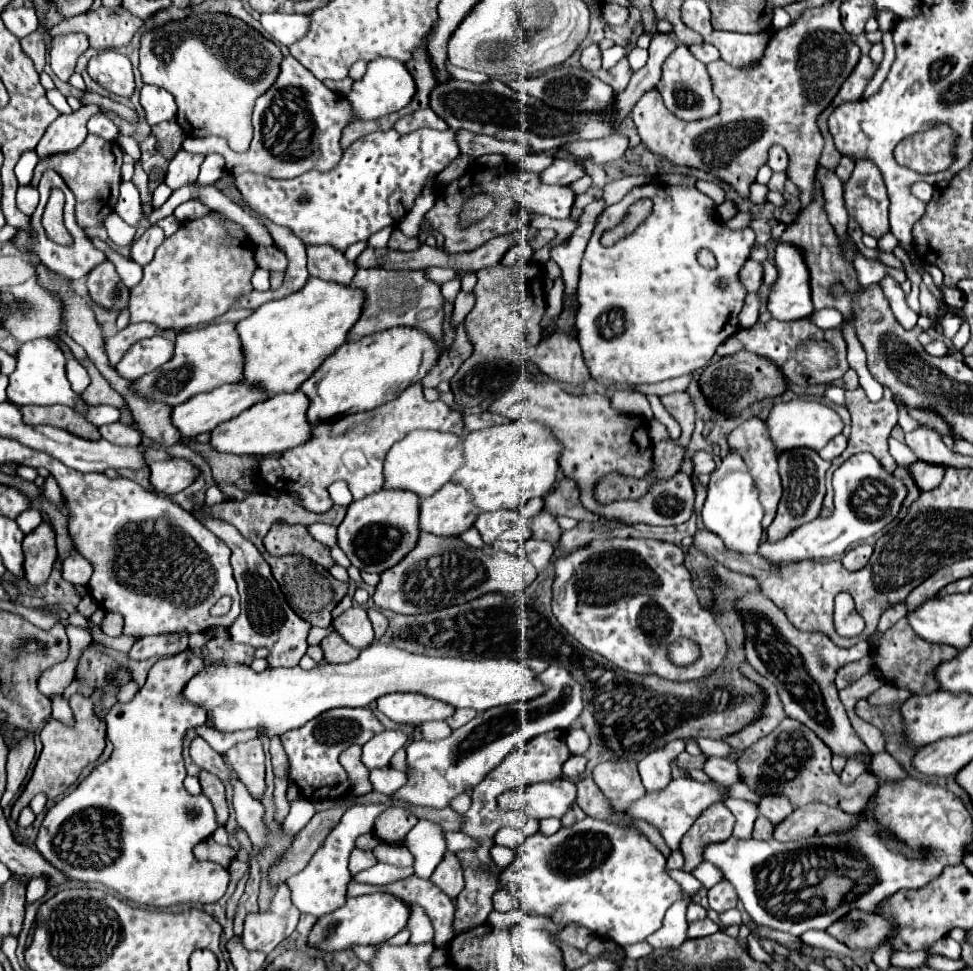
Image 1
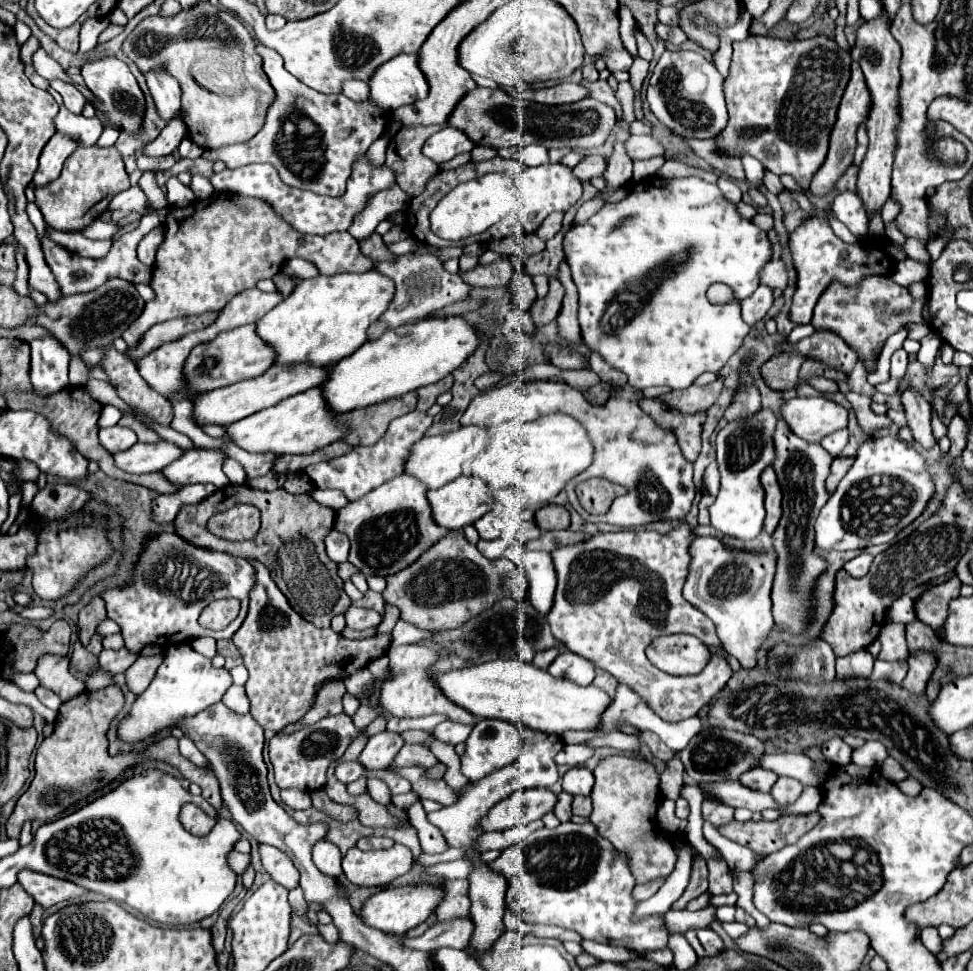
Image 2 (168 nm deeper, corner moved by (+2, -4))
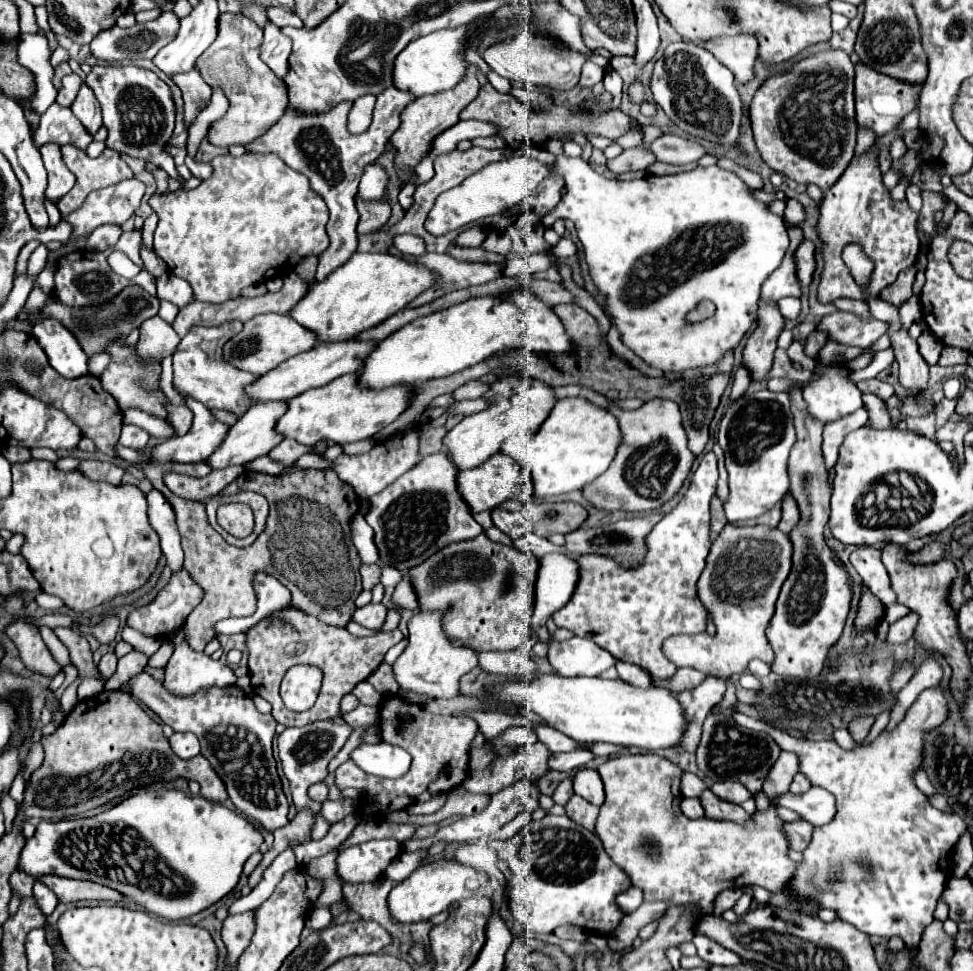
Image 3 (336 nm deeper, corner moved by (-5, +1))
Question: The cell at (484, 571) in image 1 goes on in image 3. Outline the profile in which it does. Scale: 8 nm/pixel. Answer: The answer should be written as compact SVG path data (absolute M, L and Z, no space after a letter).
M480 534L472 540L454 542L438 550L426 562L410 568L408 572L414 580L420 610L444 612L444 632L448 634L448 638L460 640L466 646L478 648L480 652L516 650L530 638L528 622L516 622L516 620L522 620L524 614L530 614L534 610L534 582L538 578L538 558L534 554L520 552L514 546L502 546L490 542L484 534Z

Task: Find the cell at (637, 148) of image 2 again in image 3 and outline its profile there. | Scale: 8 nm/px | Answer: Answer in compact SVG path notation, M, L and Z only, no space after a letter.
M674 134L660 136L650 144L650 150L660 162L668 162L668 164L698 162L706 154L706 148L696 140L674 136Z

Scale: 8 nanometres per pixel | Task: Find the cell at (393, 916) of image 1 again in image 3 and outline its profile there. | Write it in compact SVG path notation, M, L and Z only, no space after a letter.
M498 855L494 856L494 864L490 862L488 866L482 866L482 868L472 868L472 866L466 866L466 864L460 864L456 860L436 860L436 862L426 862L422 866L418 866L404 882L400 882L398 886L394 886L394 890L390 892L388 896L388 906L390 906L390 912L392 916L398 920L398 922L422 922L422 920L430 920L434 914L440 914L444 910L450 912L452 916L452 908L456 906L456 902L460 900L468 900L470 896L486 896L494 902L494 908L499 912L499 901L504 900L503 887L499 882L498 877L504 877L502 872L498 868Z

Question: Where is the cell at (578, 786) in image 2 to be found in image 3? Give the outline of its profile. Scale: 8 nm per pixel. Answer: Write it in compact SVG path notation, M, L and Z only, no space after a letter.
M578 770L578 774L574 776L574 792L594 806L602 806L604 802L604 784L596 770Z

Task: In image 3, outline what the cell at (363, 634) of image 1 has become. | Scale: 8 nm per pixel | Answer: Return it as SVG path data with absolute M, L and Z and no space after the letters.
M368 604L354 612L354 622L358 622L360 626L366 626L366 628L372 628L372 630L380 630L384 620L386 620L384 604Z

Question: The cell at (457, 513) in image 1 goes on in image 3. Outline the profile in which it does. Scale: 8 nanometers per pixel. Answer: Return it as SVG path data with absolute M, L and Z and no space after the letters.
M496 454L496 456L488 458L484 464L460 472L458 490L460 490L462 498L466 500L466 504L470 506L472 514L482 512L482 510L494 510L502 502L512 500L522 492L522 468L508 454Z

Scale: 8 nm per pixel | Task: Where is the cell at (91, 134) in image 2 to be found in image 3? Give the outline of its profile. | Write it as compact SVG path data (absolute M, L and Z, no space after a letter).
M52 104L38 122L38 128L34 130L34 144L44 146L48 142L56 144L74 144L82 150L92 142L92 136L86 132L82 122L72 114L70 108L62 108L58 104Z

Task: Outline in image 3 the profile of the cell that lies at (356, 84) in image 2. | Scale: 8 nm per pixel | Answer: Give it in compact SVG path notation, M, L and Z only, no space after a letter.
M366 94L366 96L360 96L352 104L352 110L348 114L348 128L350 128L352 134L360 134L360 132L364 132L370 126L374 102L376 102L376 96L374 94Z

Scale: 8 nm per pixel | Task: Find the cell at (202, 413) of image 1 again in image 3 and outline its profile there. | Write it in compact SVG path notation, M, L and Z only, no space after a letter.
M354 340L354 342L322 342L318 346L314 346L308 352L302 352L298 356L288 358L286 362L282 362L280 366L276 366L274 370L270 370L268 374L260 376L252 386L246 388L246 394L252 398L254 404L258 402L270 402L270 400L290 400L310 388L320 388L324 384L328 384L330 380L342 376L342 374L350 374L356 370L362 370L364 360L370 356L370 352L376 348L374 342L366 342L366 340Z

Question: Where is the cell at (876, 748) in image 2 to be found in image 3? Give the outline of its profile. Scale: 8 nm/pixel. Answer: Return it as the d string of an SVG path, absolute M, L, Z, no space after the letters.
M928 656L928 658L920 664L920 668L918 668L918 672L914 674L914 678L898 692L898 700L896 700L896 704L894 704L894 724L890 722L890 724L888 724L888 730L894 728L894 726L898 724L898 720L902 720L902 716L906 714L906 710L912 706L914 698L918 698L918 694L920 694L922 690L940 684L942 674L944 674L944 672L942 672L942 666L934 660L934 656Z

